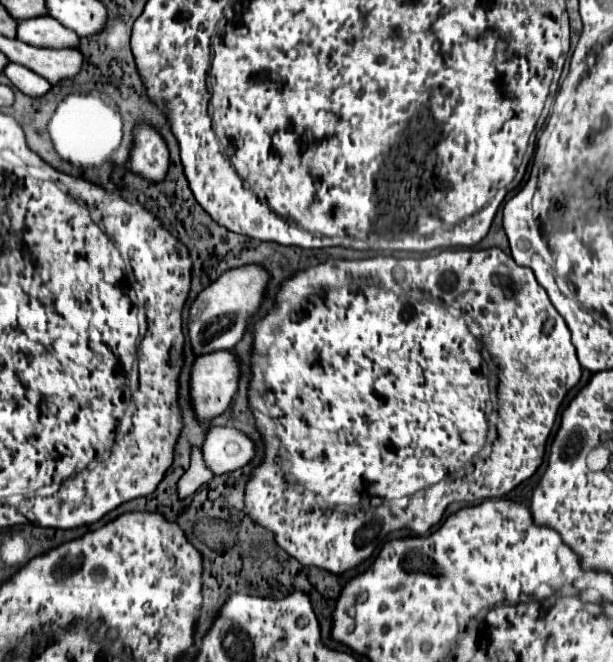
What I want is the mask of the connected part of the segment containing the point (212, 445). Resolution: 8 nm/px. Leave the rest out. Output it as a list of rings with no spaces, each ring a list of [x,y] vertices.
[[[211,427],[203,439],[201,453],[205,465],[215,475],[223,475],[253,459],[253,443],[235,427]]]

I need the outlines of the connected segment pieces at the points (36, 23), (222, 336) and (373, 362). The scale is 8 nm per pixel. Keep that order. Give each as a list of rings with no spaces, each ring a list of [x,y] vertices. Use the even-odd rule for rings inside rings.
[[[49,15],[17,19],[17,37],[35,47],[77,47],[79,37]]]
[[[239,267],[225,271],[215,283],[205,287],[197,295],[197,299],[189,307],[187,319],[191,349],[197,357],[235,347],[235,343],[243,337],[249,317],[259,309],[267,281],[269,277],[263,267]]]
[[[489,247],[489,249],[447,248],[441,251],[433,249],[426,254],[399,251],[393,254],[400,256],[376,256],[373,259],[356,260],[328,259],[315,267],[297,271],[293,277],[283,281],[283,285],[277,293],[275,307],[253,327],[255,331],[253,331],[253,351],[251,351],[251,389],[249,387],[247,399],[249,406],[252,403],[251,413],[255,419],[255,427],[261,433],[265,456],[257,467],[253,467],[251,477],[245,483],[245,513],[257,525],[269,529],[275,535],[275,543],[305,567],[319,567],[319,569],[325,569],[331,573],[345,573],[345,571],[361,565],[363,561],[367,561],[373,555],[373,551],[377,547],[377,535],[379,535],[379,539],[385,539],[393,531],[409,531],[413,535],[425,535],[433,525],[437,525],[441,521],[445,509],[455,501],[475,503],[475,501],[483,501],[483,499],[505,497],[519,483],[527,481],[537,471],[537,467],[543,463],[545,443],[547,443],[547,437],[557,419],[559,405],[561,405],[563,397],[567,395],[569,387],[575,387],[581,379],[583,368],[578,361],[576,349],[571,343],[571,331],[567,329],[563,317],[551,305],[545,289],[537,283],[533,271],[529,267],[517,265],[513,261],[513,257],[507,255],[505,251],[501,251],[499,247]],[[441,299],[443,299],[443,303],[451,303],[453,307],[463,307],[463,311],[467,311],[467,317],[471,317],[479,323],[479,333],[477,333],[479,339],[467,329],[465,319],[459,315],[453,315],[441,303]],[[483,345],[487,347],[489,355],[497,361],[497,365],[501,369],[499,387],[497,387],[499,437],[493,443],[491,455],[487,459],[481,459],[479,455],[481,455],[483,447],[487,445],[487,415],[493,411],[493,403],[491,403],[489,377],[485,375]],[[259,371],[263,373],[265,387],[267,387],[267,391],[263,393],[263,399],[261,391],[265,387],[263,387],[263,381],[259,381]],[[279,465],[287,465],[289,479],[285,479]]]

